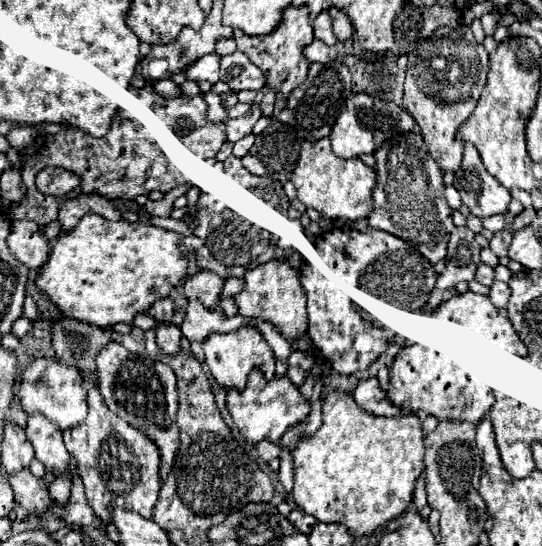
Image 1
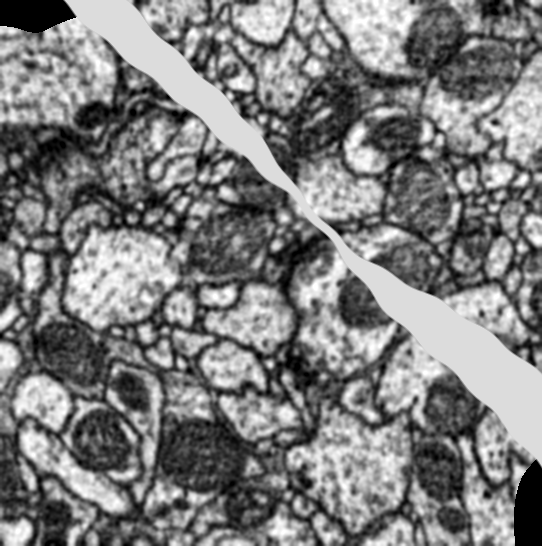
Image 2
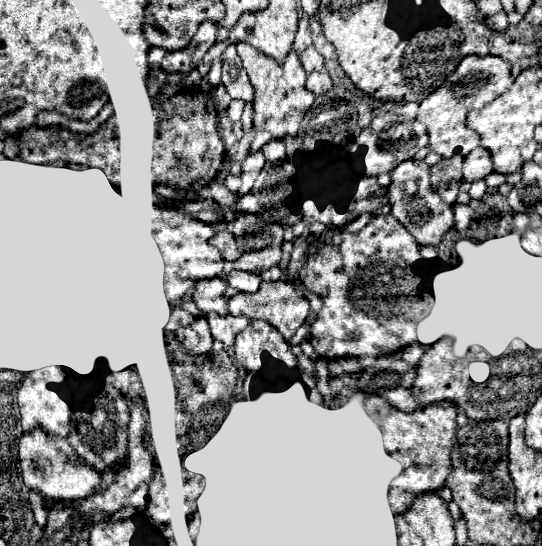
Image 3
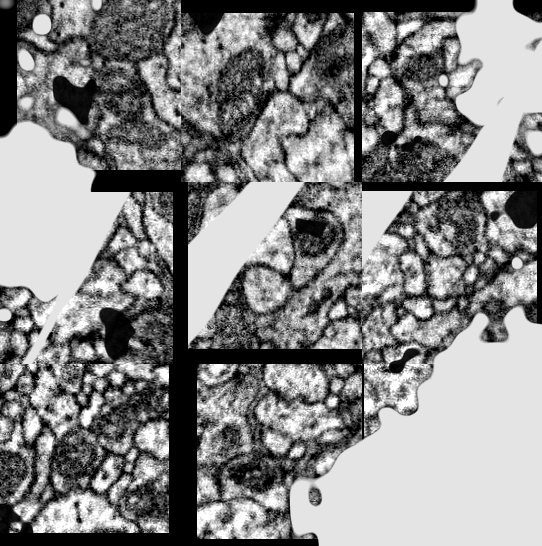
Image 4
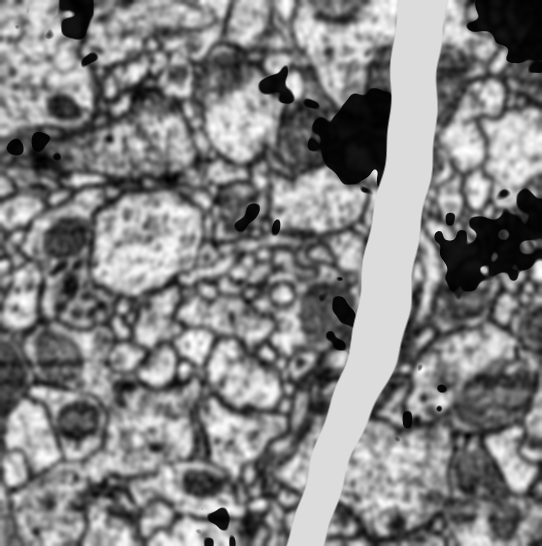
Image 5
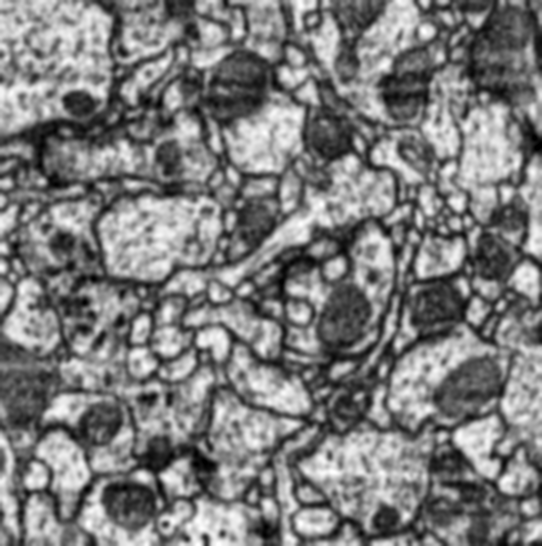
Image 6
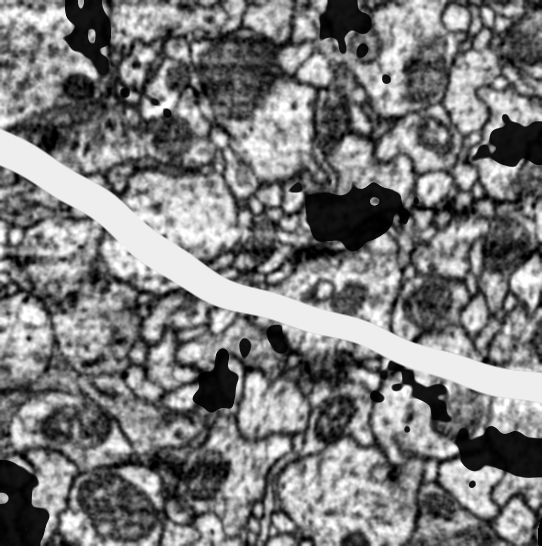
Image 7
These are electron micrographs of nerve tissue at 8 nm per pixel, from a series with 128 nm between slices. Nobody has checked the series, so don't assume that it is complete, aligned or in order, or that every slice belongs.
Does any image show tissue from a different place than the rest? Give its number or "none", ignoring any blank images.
none

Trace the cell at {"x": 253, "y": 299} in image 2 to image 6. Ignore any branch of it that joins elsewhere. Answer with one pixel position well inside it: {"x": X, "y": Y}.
{"x": 264, "y": 335}

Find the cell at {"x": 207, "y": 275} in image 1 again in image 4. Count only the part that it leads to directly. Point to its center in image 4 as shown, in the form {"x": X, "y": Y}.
{"x": 375, "y": 331}

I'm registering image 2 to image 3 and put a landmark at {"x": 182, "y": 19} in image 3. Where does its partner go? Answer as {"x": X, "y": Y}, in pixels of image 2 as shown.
{"x": 170, "y": 20}

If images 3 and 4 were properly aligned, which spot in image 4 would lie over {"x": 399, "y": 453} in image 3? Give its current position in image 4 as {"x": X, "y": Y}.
{"x": 46, "y": 92}

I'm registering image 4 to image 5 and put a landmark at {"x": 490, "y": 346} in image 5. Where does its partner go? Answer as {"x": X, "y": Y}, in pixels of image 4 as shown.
{"x": 87, "y": 521}

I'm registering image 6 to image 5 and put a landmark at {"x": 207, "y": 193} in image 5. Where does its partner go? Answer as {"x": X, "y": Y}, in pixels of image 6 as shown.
{"x": 223, "y": 197}

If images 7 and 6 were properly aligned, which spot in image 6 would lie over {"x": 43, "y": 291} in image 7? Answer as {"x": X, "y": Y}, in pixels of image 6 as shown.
{"x": 50, "y": 285}

